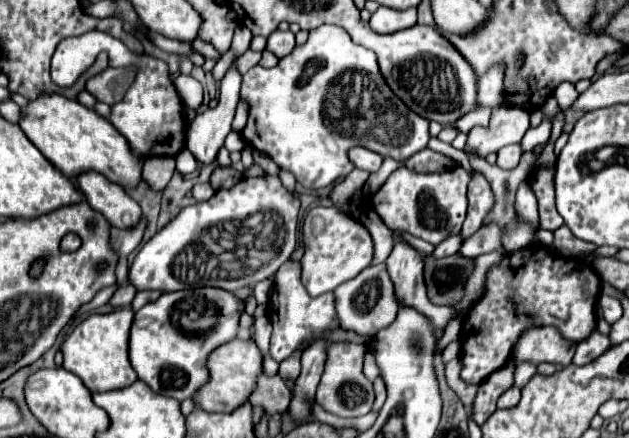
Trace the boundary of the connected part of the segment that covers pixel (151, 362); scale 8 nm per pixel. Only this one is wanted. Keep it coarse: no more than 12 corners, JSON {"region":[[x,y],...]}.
{"region":[[223,289],[165,293],[135,311],[129,363],[155,393],[189,399],[205,357],[235,339]]}

